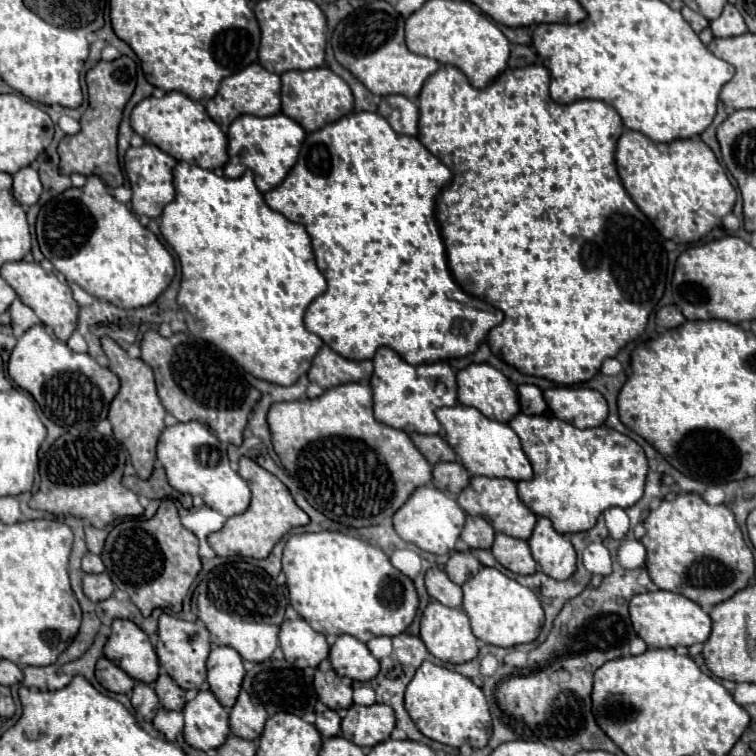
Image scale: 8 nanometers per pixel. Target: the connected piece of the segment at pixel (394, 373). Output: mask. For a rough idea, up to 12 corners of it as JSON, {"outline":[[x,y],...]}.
{"outline":[[380,347],[374,417],[438,433],[434,411],[458,403],[446,361],[410,365]]}

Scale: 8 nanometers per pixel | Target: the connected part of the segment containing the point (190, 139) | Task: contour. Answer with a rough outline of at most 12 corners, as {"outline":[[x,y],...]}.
{"outline":[[170,91],[142,99],[132,129],[176,161],[220,169],[224,131]]}

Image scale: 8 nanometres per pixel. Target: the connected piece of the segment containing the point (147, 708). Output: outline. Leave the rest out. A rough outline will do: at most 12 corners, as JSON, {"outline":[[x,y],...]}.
{"outline":[[136,683],[132,707],[148,721],[160,701],[152,685]]}

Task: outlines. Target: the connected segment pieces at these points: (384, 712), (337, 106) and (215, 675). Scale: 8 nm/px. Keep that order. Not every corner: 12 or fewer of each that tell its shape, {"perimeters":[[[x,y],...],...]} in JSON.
{"perimeters":[[[352,705],[342,735],[360,747],[386,741],[396,727],[388,705]],[[328,67],[282,73],[282,113],[308,133],[352,113]],[[212,647],[208,683],[230,709],[240,693],[244,665],[232,647]]]}

